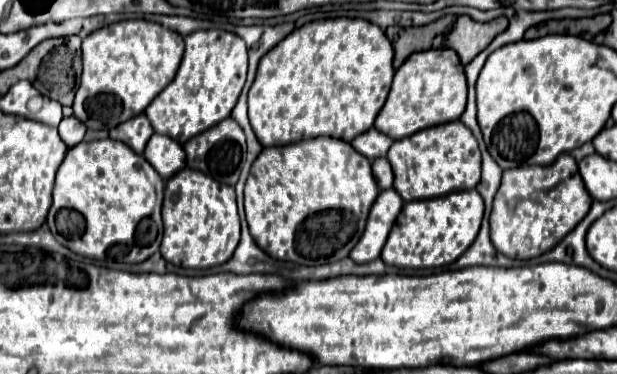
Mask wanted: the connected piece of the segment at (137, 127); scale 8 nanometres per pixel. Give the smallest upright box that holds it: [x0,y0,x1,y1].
[110,115,154,153]

